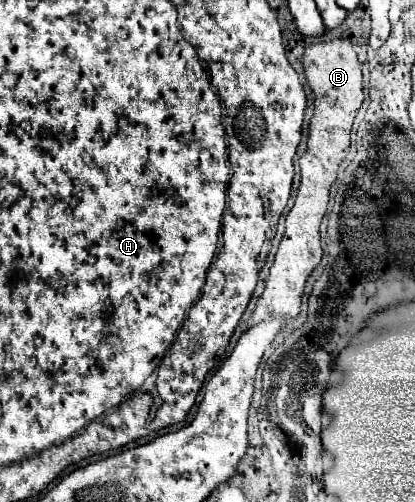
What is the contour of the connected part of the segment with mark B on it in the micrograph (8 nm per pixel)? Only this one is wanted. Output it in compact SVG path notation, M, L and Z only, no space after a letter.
M331 39L309 45L303 55L303 69L307 83L315 95L313 117L309 123L307 149L299 159L301 167L301 185L295 197L293 209L287 213L285 235L279 243L275 261L265 279L265 291L257 299L255 311L247 321L251 329L259 321L271 317L297 317L301 295L309 273L319 265L323 249L319 243L319 225L329 203L329 189L337 177L337 167L349 151L349 131L355 119L355 113L363 101L361 85L361 63L357 59L355 47L349 39Z

